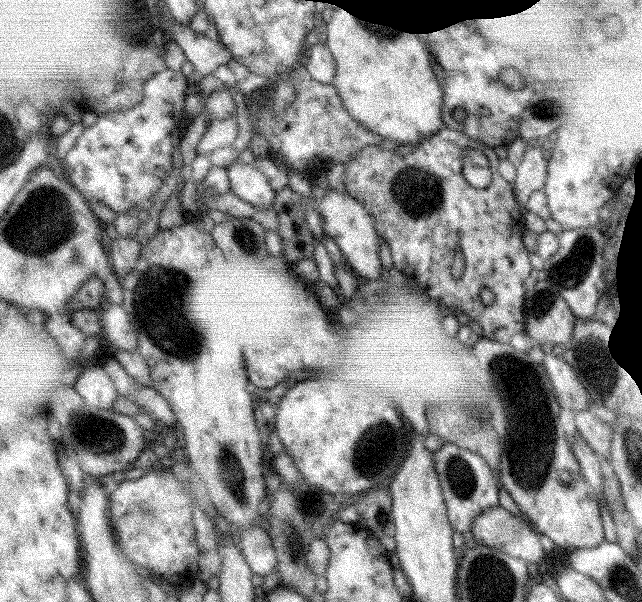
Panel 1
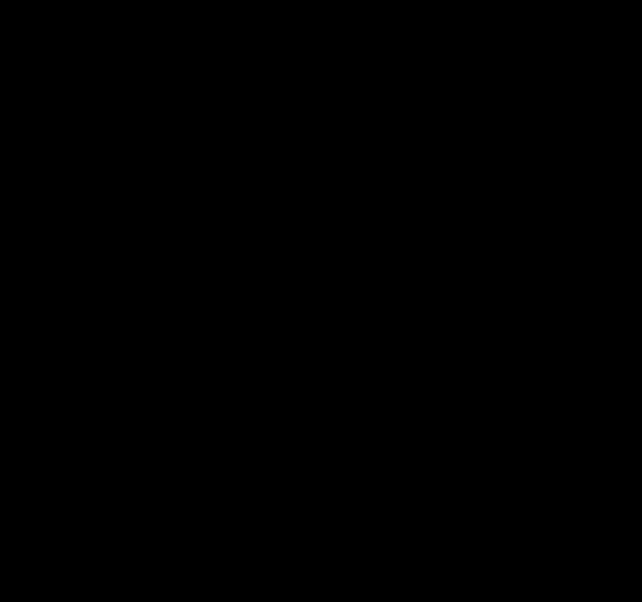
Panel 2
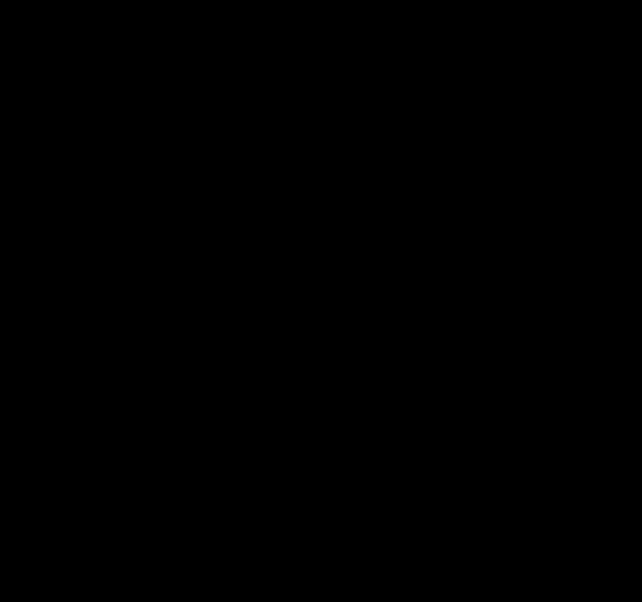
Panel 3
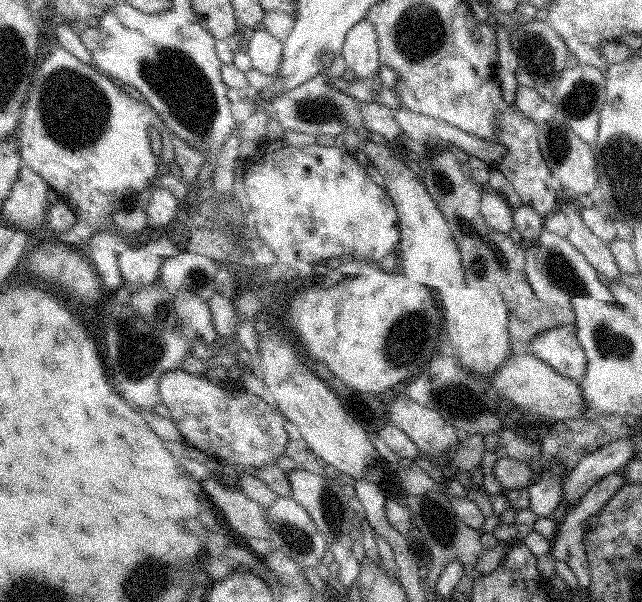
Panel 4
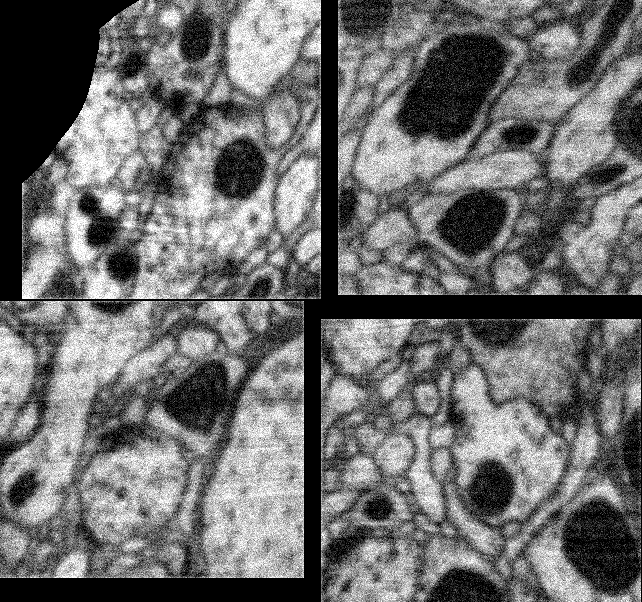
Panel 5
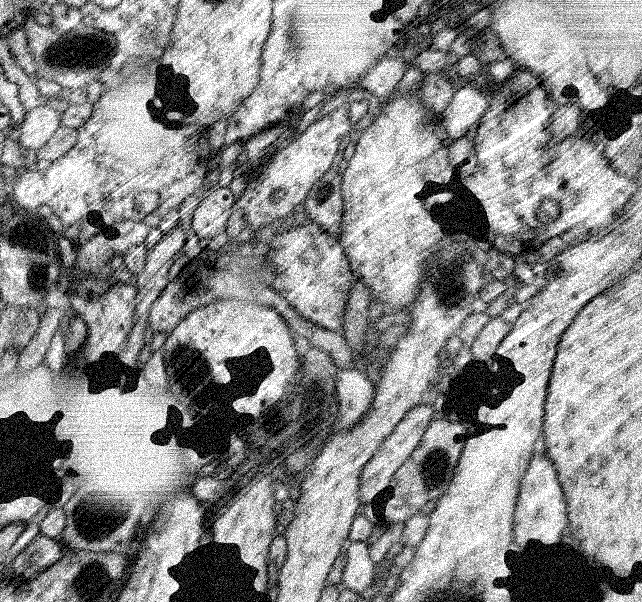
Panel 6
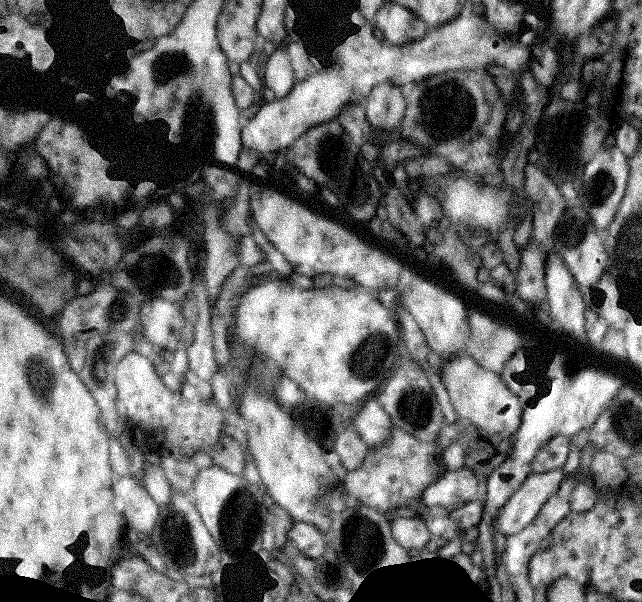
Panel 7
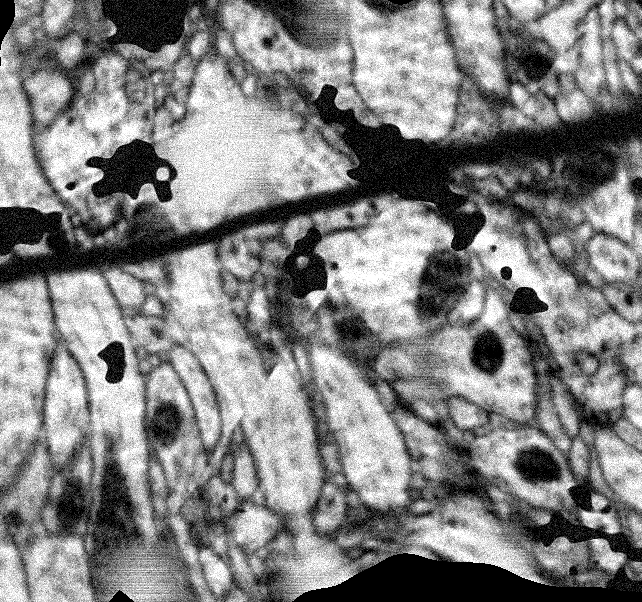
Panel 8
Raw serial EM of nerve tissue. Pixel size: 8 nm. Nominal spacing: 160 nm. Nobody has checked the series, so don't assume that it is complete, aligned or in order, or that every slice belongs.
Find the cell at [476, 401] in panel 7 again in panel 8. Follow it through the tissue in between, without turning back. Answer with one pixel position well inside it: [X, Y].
[628, 471]

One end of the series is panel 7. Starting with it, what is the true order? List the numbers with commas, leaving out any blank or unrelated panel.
7, 4, 5, 1, 6, 8

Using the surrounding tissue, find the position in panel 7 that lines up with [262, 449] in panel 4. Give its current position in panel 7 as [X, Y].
[194, 451]

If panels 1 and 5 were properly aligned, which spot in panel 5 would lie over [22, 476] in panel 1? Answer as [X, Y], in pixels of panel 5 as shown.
[266, 436]

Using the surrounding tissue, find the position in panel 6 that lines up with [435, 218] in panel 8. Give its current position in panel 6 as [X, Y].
[184, 310]

